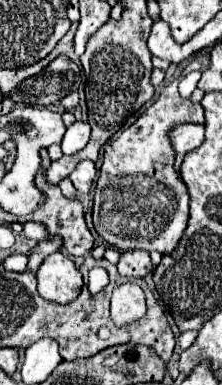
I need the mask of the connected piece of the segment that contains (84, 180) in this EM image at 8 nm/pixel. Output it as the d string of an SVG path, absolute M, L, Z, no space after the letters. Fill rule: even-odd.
M88 159L78 163L78 167L70 173L70 181L74 183L76 191L80 191L80 193L88 193L92 183L94 183L94 179L96 179L96 167Z

